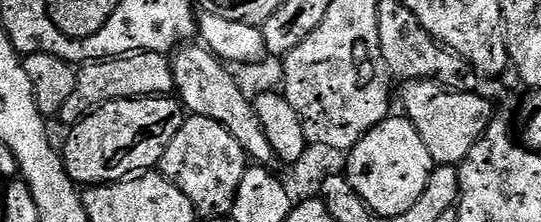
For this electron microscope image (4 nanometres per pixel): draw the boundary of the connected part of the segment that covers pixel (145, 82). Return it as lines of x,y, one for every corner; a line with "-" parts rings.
132,52
130,56
117,56
110,60
96,60
78,69
75,89
57,113
67,126
76,124
96,106
110,100
132,100
138,96
165,96
175,92
171,65
162,52

